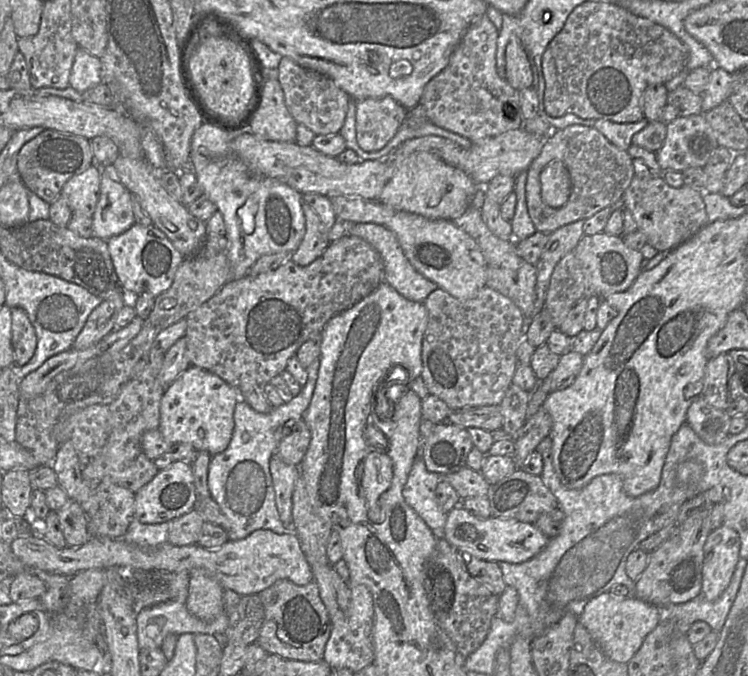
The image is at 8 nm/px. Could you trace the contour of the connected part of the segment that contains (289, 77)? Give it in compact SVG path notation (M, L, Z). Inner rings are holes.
M282 57L278 71L286 106L296 123L306 126L315 135L338 134L344 124L351 97L329 77L304 68L288 57Z

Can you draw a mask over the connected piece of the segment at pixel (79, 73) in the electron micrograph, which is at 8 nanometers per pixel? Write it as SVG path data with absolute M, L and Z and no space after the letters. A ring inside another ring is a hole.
M79 47L70 74L70 87L83 93L100 83L102 83L100 58Z

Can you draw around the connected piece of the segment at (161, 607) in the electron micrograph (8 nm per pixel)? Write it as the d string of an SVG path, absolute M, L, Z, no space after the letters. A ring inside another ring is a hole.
M168 600L156 604L151 607L144 608L137 612L137 639L140 649L152 649L162 645L165 634L170 631L174 634L211 634L214 636L223 635L228 626L228 617L225 612L222 612L212 621L203 621L192 615L186 607L186 604L175 600Z

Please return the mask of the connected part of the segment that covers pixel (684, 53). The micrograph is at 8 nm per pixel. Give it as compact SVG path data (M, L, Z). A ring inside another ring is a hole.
M586 1L578 5L568 16L562 30L548 44L542 56L542 70L545 79L544 106L552 117L561 117L572 113L583 119L605 119L616 123L639 122L644 118L642 95L645 89L654 84L665 84L684 70L689 56L686 45L667 28L647 19L632 14L616 3Z

